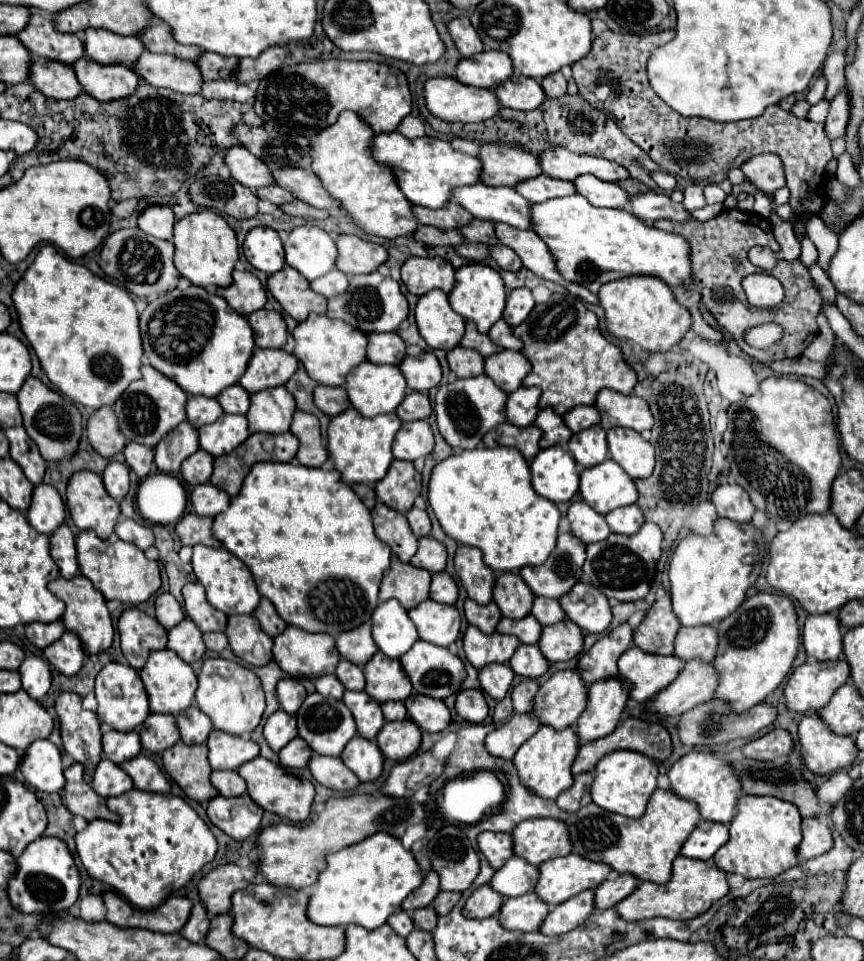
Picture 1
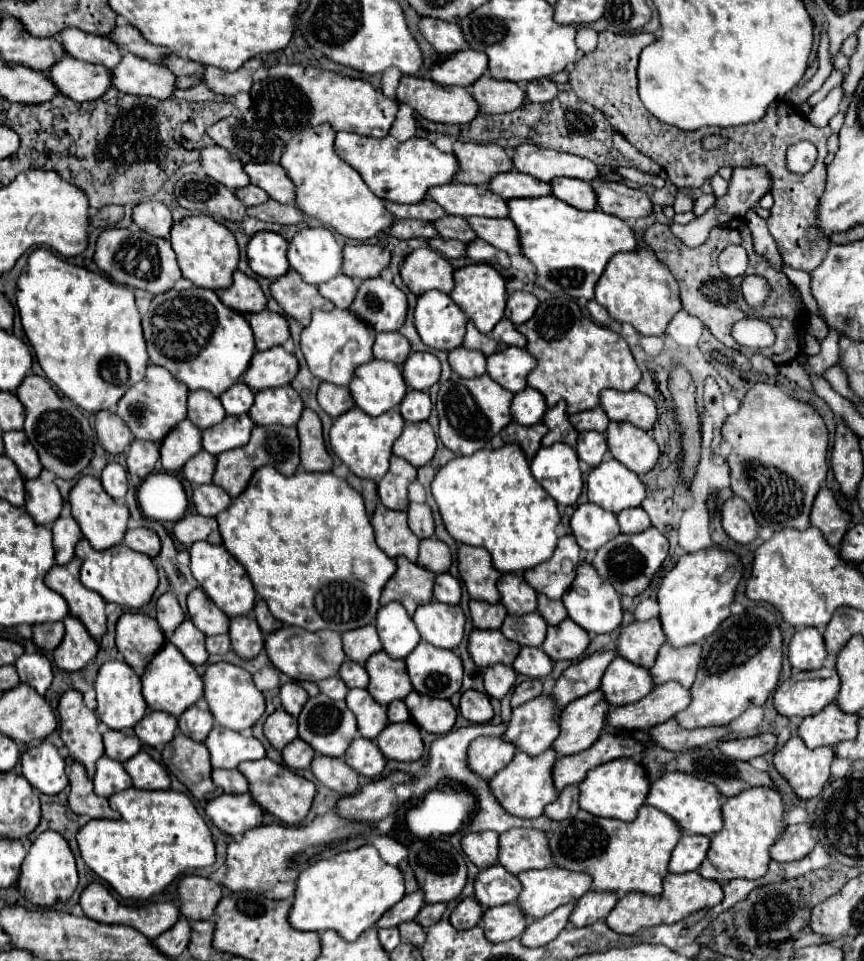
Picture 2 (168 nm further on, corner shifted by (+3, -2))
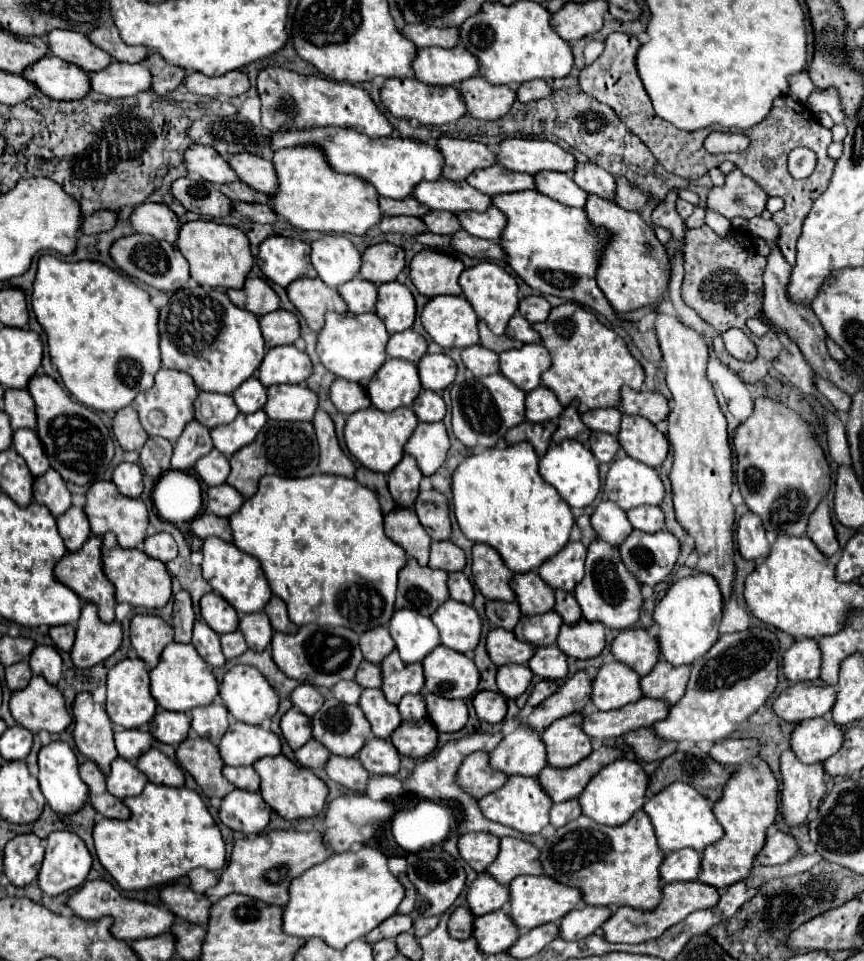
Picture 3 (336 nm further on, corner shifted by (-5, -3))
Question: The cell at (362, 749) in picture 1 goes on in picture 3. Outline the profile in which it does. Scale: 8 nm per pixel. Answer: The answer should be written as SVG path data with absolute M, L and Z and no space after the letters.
M372 736L360 750L358 760L370 774L398 774L400 754L390 740L378 740Z

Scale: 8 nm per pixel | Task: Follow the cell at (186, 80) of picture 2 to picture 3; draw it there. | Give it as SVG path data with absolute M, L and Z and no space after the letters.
M148 52L146 62L144 62L152 74L152 92L156 92L158 96L164 96L172 90L176 90L182 84L182 78L186 76L186 72L182 68L170 66L166 64L156 52Z

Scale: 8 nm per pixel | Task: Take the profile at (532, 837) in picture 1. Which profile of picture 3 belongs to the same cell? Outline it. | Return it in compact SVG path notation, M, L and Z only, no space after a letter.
M502 838L500 840L500 854L498 858L486 868L490 876L494 876L500 884L508 886L510 880L516 876L542 874L542 864L538 860L538 848L530 842L516 840L516 838Z

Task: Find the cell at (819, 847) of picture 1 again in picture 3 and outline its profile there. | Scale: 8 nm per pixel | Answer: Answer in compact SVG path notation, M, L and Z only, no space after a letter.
M770 830L766 836L766 844L762 846L762 850L756 856L756 864L764 864L764 866L772 866L772 864L784 864L788 862L794 854L798 852L796 840L780 830Z

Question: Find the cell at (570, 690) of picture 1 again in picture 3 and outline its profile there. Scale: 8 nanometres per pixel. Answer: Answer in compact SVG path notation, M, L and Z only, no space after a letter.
M518 726L490 752L490 768L506 776L538 776L546 766L546 748L540 734Z

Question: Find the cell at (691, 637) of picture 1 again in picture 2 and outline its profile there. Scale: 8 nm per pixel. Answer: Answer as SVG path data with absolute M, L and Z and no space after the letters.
M662 647L658 651L658 659L654 667L650 669L654 683L666 683L666 681L680 681L684 687L690 687L694 683L694 675L698 671L698 659L700 659L702 647L682 647L682 651L674 651L674 647Z

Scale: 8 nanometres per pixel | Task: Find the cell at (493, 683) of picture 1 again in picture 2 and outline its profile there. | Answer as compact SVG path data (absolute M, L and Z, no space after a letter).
M492 665L484 671L484 689L490 697L502 699L516 683L516 673L508 665Z

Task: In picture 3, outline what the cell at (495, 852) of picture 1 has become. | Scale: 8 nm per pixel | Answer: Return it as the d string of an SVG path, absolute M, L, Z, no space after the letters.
M468 832L458 838L458 852L460 856L478 872L482 874L486 866L494 862L494 856L498 856L500 838L486 832Z

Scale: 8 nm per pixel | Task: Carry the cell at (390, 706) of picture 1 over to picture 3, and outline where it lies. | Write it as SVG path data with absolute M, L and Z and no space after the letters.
M410 694L404 696L398 704L402 720L420 720L426 718L426 702L422 700L424 694Z

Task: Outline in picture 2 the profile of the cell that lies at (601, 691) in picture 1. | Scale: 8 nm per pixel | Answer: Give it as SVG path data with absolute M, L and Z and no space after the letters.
M596 689L574 703L568 703L560 715L560 735L554 741L558 755L574 755L588 749L606 723L610 703L602 699L602 691Z

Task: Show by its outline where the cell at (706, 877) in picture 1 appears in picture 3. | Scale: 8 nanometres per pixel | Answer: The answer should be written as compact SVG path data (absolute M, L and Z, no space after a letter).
M698 880L694 882L672 882L662 888L662 902L654 910L634 910L634 908L618 908L602 926L604 938L608 942L626 942L626 944L640 944L654 940L662 936L670 926L678 924L688 914L702 910L702 908L714 908L718 904L718 890L710 888L708 884L702 884Z

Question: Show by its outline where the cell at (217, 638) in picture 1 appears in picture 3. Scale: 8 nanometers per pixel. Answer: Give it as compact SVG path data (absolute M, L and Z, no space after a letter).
M240 630L236 632L230 632L230 634L222 634L222 650L224 650L224 656L230 660L230 658L236 658L240 654L244 654L248 650L248 644L242 636Z

